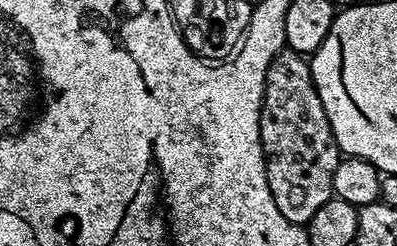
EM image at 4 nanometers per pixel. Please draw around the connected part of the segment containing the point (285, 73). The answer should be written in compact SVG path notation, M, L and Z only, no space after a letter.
M280 50L271 60L269 70L263 76L263 109L261 110L261 118L259 119L259 141L263 147L269 190L273 194L273 202L277 202L277 210L281 210L281 214L285 214L285 218L289 218L289 222L305 226L309 222L309 218L313 218L313 214L317 214L317 210L321 210L321 206L325 206L325 202L332 199L333 170L337 170L341 153L339 151L339 144L335 141L335 135L331 129L329 118L325 114L325 106L321 106L321 98L317 94L317 86L311 77L311 65L308 57L302 52Z

